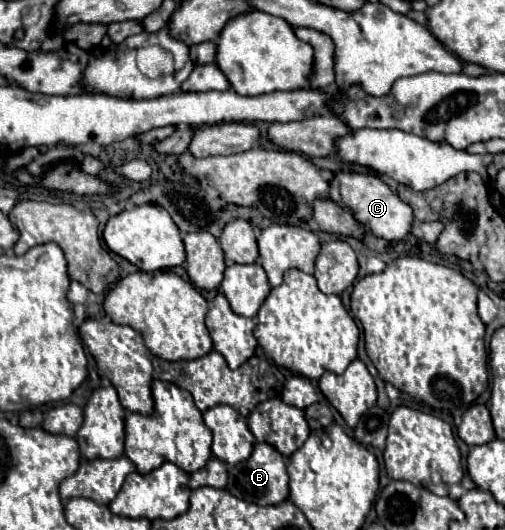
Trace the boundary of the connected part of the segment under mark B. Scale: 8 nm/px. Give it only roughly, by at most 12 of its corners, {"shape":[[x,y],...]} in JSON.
{"shape":[[268,443],[228,467],[226,489],[248,503],[288,497],[284,457]]}

